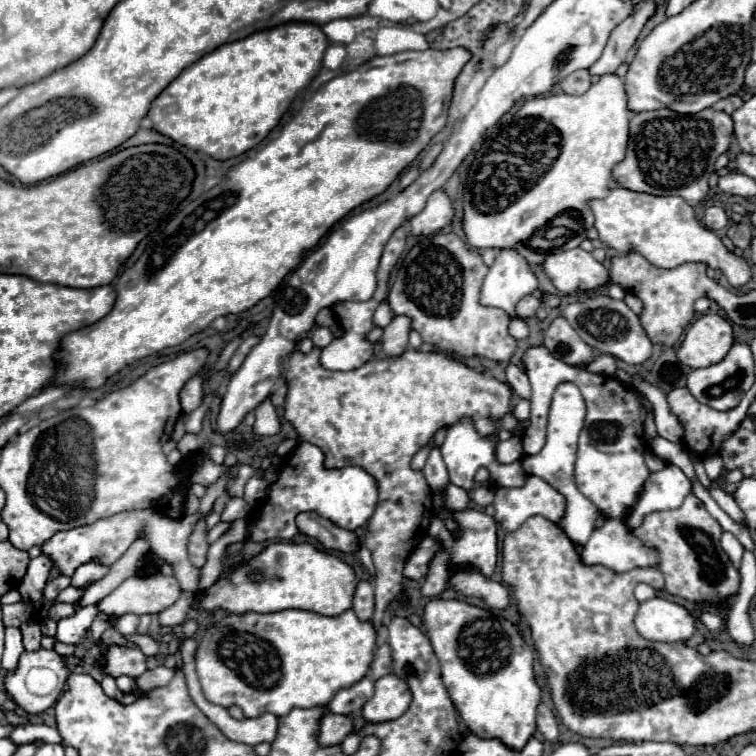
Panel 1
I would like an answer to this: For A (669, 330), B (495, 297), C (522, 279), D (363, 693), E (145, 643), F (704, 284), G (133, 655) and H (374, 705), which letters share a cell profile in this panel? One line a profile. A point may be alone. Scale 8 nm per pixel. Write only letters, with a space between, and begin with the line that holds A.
A F
B C
D
E
G
H

